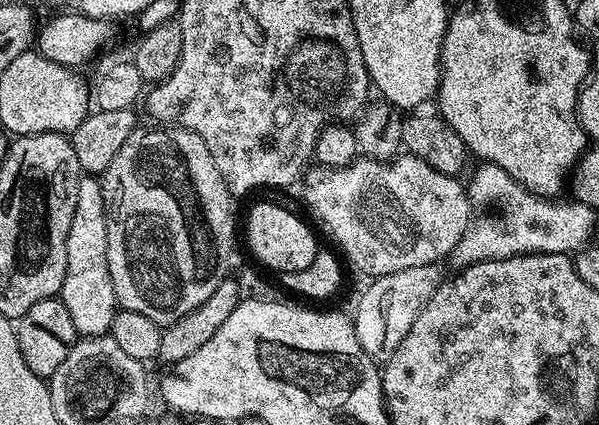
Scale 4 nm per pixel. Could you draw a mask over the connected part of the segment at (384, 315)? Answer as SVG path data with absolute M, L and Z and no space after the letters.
M430 263L397 273L380 275L368 282L371 284L360 293L359 300L355 303L353 322L357 341L361 341L361 349L365 349L369 358L386 361L393 357L397 345L405 341L405 333L413 329L413 321L417 321L417 313L425 309L429 297L433 297L440 283L444 282L445 275L442 275L439 269L436 264Z

